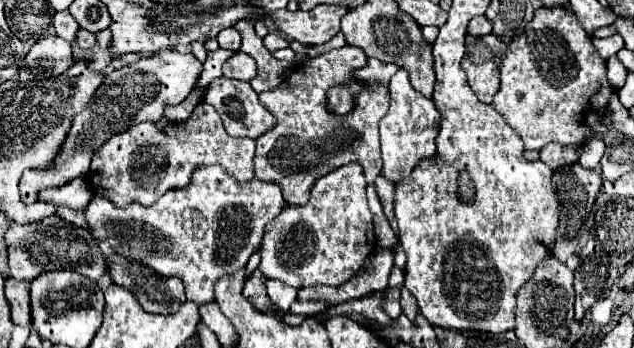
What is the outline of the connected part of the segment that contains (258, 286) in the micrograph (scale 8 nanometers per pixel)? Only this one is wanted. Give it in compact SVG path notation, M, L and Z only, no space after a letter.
M256 269L256 271L248 277L246 287L244 287L244 297L250 299L250 303L252 303L254 307L258 307L260 311L262 311L262 307L270 307L270 299L268 299L268 295L266 295L266 285L264 285L264 283L266 283L266 279L264 279L262 271Z

